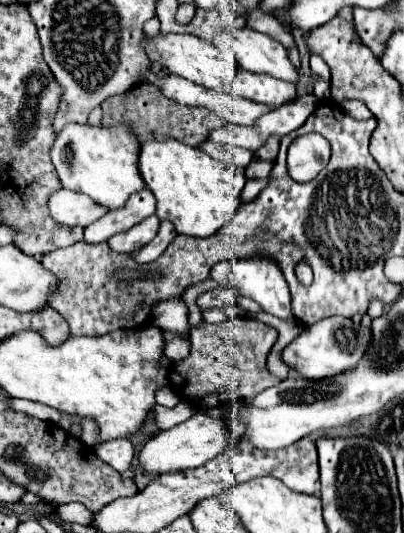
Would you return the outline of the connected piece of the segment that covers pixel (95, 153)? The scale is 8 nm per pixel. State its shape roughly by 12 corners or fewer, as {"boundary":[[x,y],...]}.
{"boundary":[[69,123],[51,147],[65,189],[109,209],[145,187],[125,123]]}

